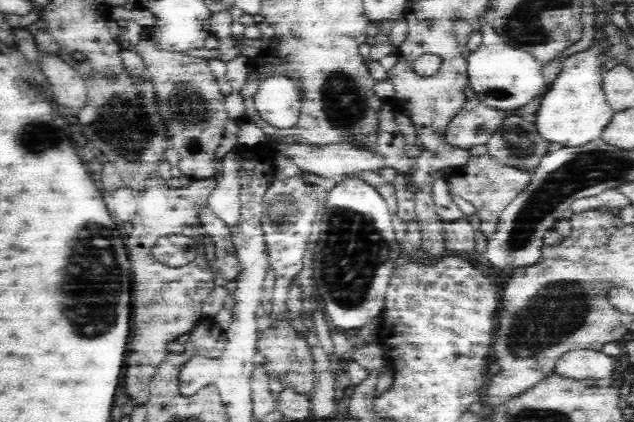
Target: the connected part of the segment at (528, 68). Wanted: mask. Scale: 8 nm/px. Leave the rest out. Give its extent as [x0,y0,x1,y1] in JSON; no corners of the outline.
[467,22,545,110]

